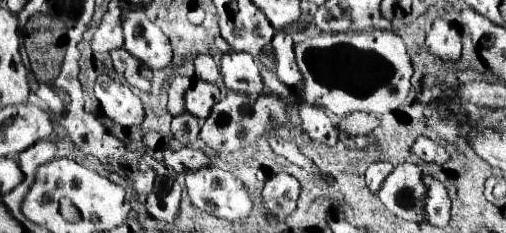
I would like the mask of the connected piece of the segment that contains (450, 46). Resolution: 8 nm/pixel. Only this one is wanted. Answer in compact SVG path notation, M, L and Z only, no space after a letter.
M435 20L431 32L427 32L425 44L439 58L457 62L461 56L461 30L457 24L451 24L447 20Z

